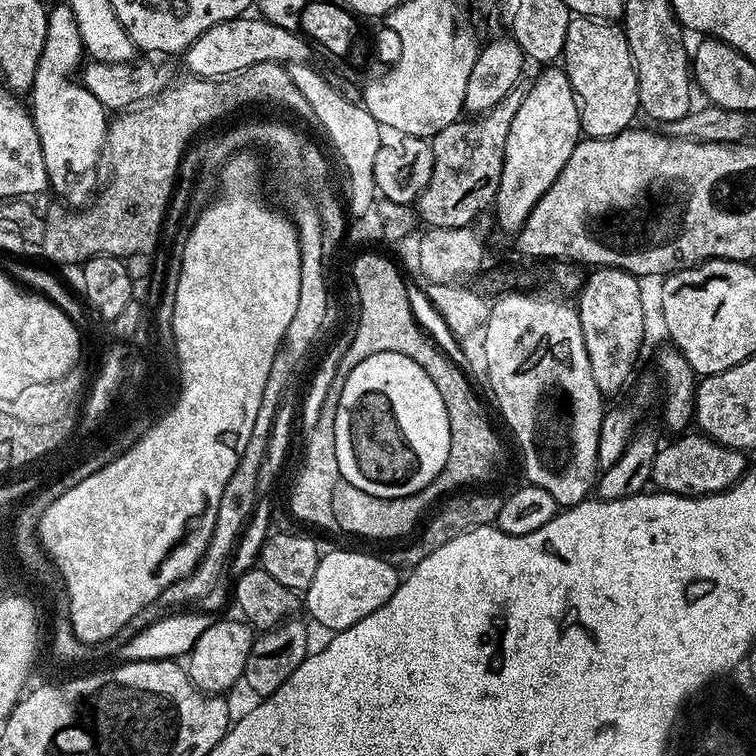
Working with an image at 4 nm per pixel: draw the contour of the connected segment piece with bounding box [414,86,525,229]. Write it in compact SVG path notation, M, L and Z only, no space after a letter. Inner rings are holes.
M518 86L489 112L475 118L458 119L446 126L446 130L438 130L438 134L431 137L434 170L426 190L414 205L419 219L423 223L425 220L429 229L467 228L479 212L493 207L504 169L506 134L510 134L510 122L514 122L514 114L518 114L518 106L522 106L524 93L525 89Z

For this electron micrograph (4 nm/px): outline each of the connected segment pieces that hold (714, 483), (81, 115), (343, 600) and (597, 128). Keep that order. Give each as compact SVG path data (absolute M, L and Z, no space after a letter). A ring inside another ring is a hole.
M680 434L668 445L657 447L651 483L659 491L673 492L679 496L709 496L726 490L744 477L745 453L739 448L727 448L706 434Z
M60 2L57 8L49 7L46 46L42 46L42 58L38 58L38 70L34 74L30 111L34 126L38 130L38 142L42 142L42 158L46 162L46 174L51 191L53 193L56 191L62 199L69 200L72 203L69 205L72 206L83 205L89 199L88 191L96 184L96 167L100 164L100 156L102 160L106 152L110 123L109 113L102 106L102 102L98 102L98 98L94 98L94 94L90 94L79 79L74 78L85 59L84 44L86 38L78 34L78 22L75 21L74 10L67 2Z
M325 551L320 557L320 565L314 574L314 582L306 589L306 608L308 612L324 628L332 628L333 633L346 630L354 626L354 622L362 622L366 614L374 614L378 606L382 606L396 593L402 576L397 569L388 565L383 555L371 556L368 552L328 552Z
M573 15L566 30L562 67L580 101L580 130L585 137L604 140L633 127L632 119L640 112L638 74L619 23Z

